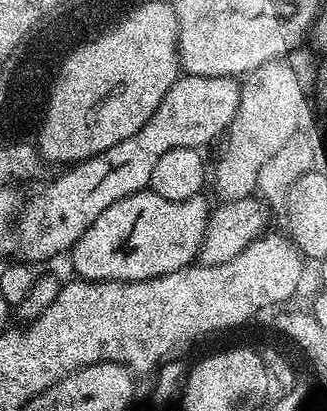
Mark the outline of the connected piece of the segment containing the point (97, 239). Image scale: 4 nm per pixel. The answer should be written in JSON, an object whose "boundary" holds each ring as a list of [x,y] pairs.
{"boundary":[[[148,188],[117,200],[85,228],[85,236],[71,247],[72,268],[88,282],[136,282],[192,265],[198,259],[201,240],[205,240],[209,213],[205,198],[165,200],[165,196],[157,196]]]}

